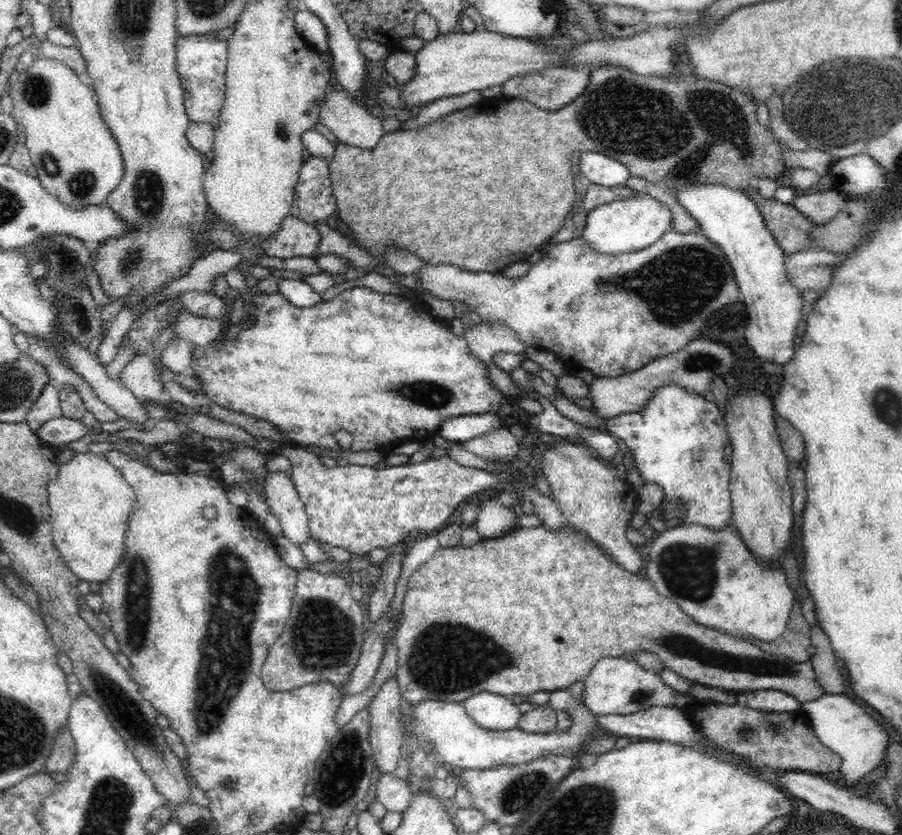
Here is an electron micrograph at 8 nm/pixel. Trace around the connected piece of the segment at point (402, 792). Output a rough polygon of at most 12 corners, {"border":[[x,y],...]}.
{"border":[[396,772],[380,775],[376,799],[385,810],[402,813],[414,794]]}

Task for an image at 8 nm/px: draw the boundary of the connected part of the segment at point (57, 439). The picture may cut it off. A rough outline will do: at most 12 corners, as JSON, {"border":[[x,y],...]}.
{"border":[[61,417],[36,431],[40,440],[60,447],[92,434],[79,421]]}

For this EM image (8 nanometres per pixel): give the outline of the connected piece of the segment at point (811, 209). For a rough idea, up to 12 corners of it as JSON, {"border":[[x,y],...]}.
{"border":[[838,189],[806,192],[792,205],[814,224],[826,224],[851,200]]}

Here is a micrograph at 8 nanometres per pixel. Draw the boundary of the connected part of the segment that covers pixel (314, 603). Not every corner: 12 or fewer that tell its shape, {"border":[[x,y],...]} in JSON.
{"border":[[338,572],[297,573],[262,667],[274,693],[335,688],[366,617]]}

